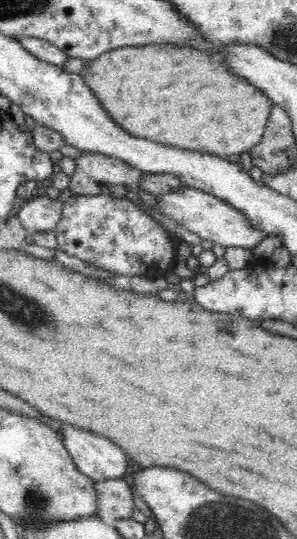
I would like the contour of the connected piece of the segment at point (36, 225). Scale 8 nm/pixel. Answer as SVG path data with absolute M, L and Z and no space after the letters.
M35 194L31 199L23 201L16 216L32 236L36 232L54 229L61 209L62 197L58 199Z

